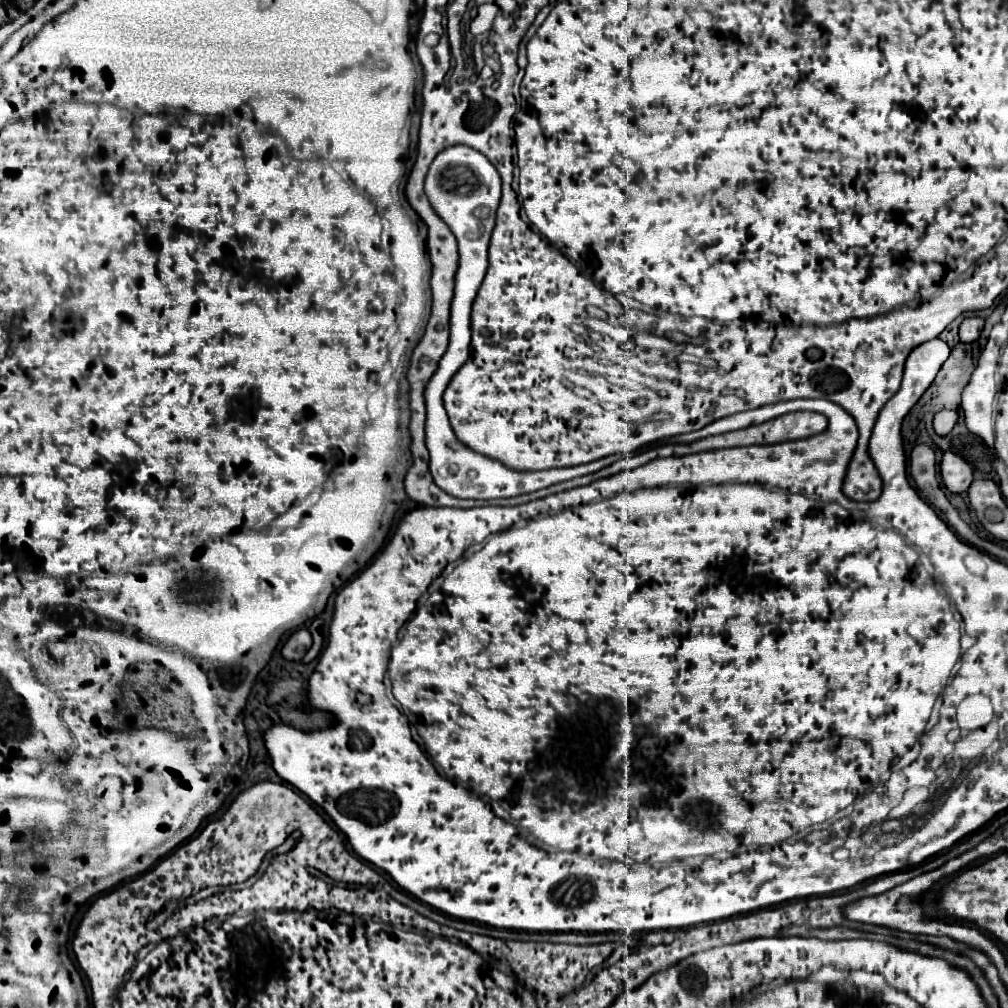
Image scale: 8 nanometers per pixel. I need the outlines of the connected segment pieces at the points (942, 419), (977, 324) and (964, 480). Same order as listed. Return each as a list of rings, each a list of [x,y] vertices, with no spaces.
[[[941,410],[941,412],[937,412],[937,414],[935,414],[935,420],[933,420],[935,432],[937,432],[939,436],[947,436],[947,434],[953,430],[957,418],[959,418],[957,410]]]
[[[965,318],[961,322],[961,326],[959,326],[959,338],[961,338],[961,342],[965,342],[965,344],[975,342],[981,336],[983,324],[985,324],[983,318]]]
[[[945,452],[941,460],[941,478],[947,490],[951,490],[953,494],[963,494],[973,482],[973,468],[963,456]]]

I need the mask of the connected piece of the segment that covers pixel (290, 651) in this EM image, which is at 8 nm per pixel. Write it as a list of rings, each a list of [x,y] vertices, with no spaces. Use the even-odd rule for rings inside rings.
[[[301,628],[301,630],[295,630],[289,640],[285,642],[281,654],[283,658],[287,660],[301,660],[305,656],[305,652],[311,648],[313,644],[313,638],[311,638],[311,632],[307,628]]]

